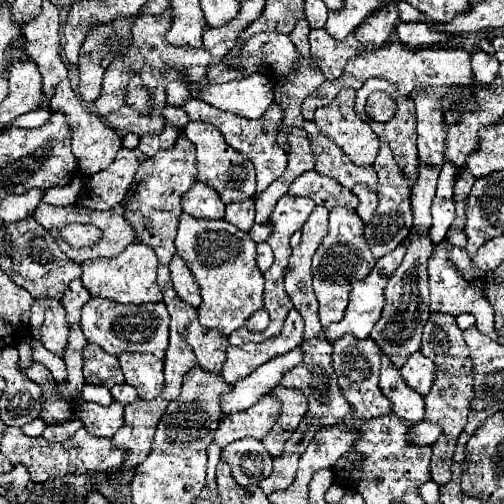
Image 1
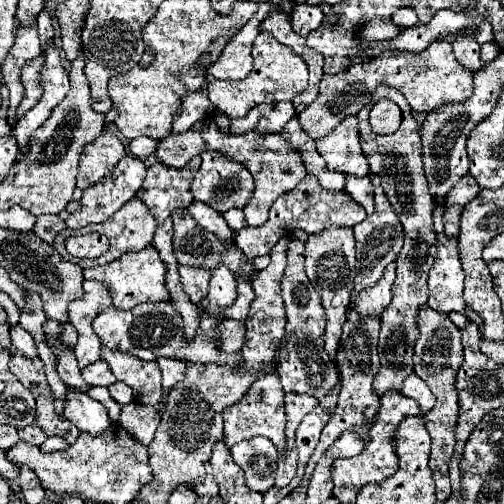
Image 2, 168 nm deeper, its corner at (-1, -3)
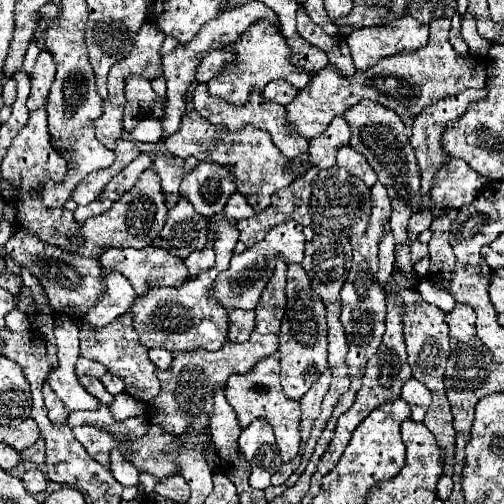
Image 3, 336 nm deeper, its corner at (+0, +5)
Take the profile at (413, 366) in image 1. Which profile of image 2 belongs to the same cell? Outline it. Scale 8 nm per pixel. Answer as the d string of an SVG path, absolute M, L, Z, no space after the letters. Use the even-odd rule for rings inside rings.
M414 372L404 380L404 386L402 386L402 394L404 396L410 396L418 402L420 406L420 412L428 412L430 408L434 408L434 396L428 388L428 384L424 384L424 380L420 380L420 376L416 376Z

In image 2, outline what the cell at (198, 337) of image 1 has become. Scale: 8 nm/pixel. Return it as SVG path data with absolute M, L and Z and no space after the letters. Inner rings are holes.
M224 320L216 326L220 344L218 348L224 352L236 352L242 348L244 344L244 324L236 322L236 320Z

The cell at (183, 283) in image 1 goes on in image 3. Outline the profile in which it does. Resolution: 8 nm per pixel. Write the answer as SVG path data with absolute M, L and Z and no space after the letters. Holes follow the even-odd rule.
M207 218L209 222L209 234L207 234L207 244L203 250L197 250L193 254L189 254L189 258L185 258L185 266L189 268L189 274L191 278L199 276L199 272L203 270L209 270L213 264L215 264L215 252L213 252L213 244L215 244L215 232L211 232L211 220Z

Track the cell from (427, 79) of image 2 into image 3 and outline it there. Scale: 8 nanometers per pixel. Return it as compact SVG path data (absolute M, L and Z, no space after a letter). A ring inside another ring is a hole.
M439 18L429 24L429 42L427 46L413 50L413 52L401 52L395 56L387 56L379 60L375 66L371 66L367 72L357 70L355 76L345 78L335 68L327 66L321 72L317 72L307 88L299 90L295 100L285 106L287 110L287 122L293 126L293 134L299 134L303 138L317 138L325 132L329 122L335 116L341 116L351 104L357 104L363 98L375 100L383 104L385 108L393 110L397 116L413 118L419 112L423 112L433 102L455 96L467 88L481 90L485 88L485 66L471 56L461 56L453 50L449 44L449 18Z

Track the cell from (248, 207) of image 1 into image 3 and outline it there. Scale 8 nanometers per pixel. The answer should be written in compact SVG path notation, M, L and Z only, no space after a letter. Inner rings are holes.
M233 192L233 196L229 198L227 206L223 208L223 214L225 214L227 220L237 222L237 220L241 220L241 218L255 216L255 210L247 204L247 198L245 198L241 192Z

